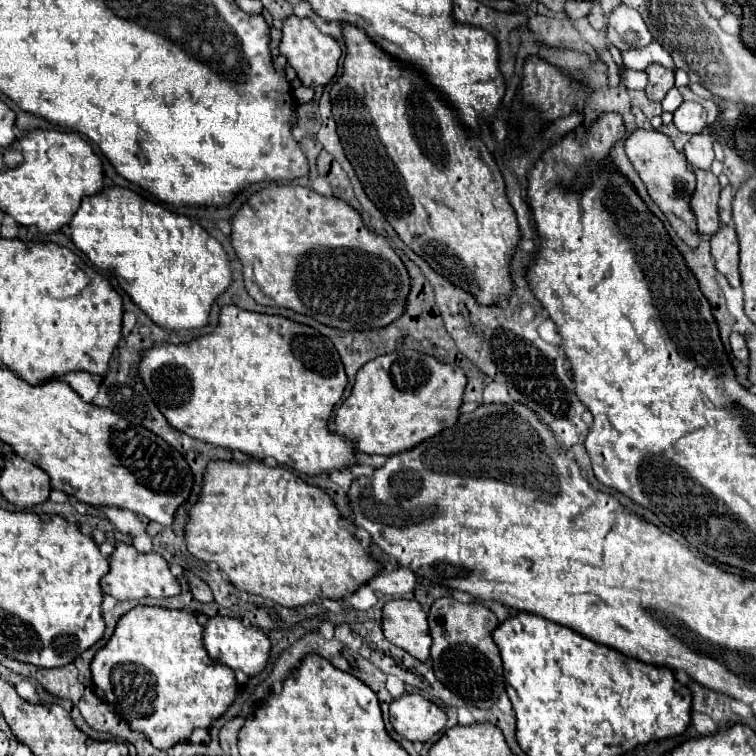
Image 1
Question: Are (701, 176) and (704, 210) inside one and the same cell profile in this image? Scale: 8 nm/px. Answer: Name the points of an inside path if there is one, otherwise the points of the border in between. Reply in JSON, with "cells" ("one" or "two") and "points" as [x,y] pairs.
{"cells":"one","points":[[702,203]]}

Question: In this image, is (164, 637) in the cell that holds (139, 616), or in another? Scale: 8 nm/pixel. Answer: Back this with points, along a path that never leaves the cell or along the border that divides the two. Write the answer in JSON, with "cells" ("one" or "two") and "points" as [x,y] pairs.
{"cells":"one","points":[[159,634],[164,636]]}

